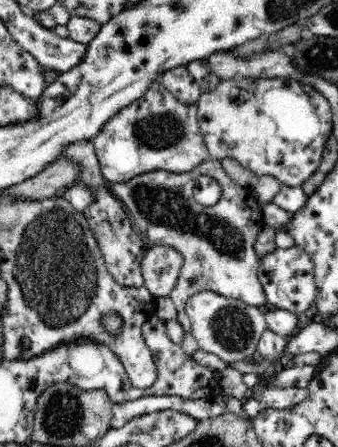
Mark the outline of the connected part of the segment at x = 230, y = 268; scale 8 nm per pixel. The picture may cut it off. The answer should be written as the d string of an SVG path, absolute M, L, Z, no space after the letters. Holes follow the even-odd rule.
M211 157L188 172L182 174L155 170L136 175L126 182L108 183L108 188L116 196L127 211L132 226L145 243L149 245L164 245L178 249L182 253L182 270L172 288L169 297L177 306L177 320L183 330L190 332L191 320L186 314L185 306L189 298L196 293L212 291L228 299L237 299L247 305L266 309L266 295L263 286L257 278L259 255L256 254L253 244L264 227L261 206L247 187L236 184L228 176L219 159ZM198 176L211 176L217 180L222 188L221 196L213 206L203 206L194 199L194 186Z

